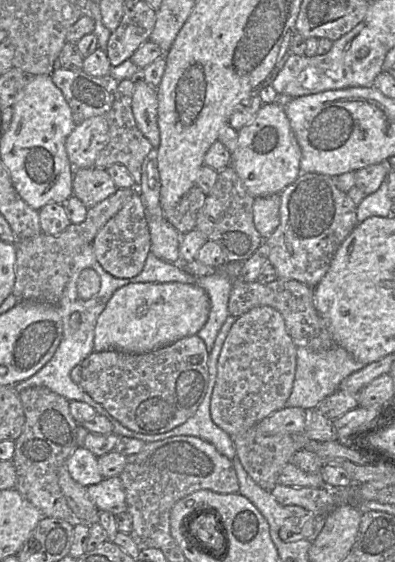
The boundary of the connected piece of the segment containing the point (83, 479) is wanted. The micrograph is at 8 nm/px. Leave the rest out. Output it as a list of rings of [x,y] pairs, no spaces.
[[[83,446],[77,447],[64,465],[73,480],[81,486],[98,484],[104,479],[99,470],[97,457]]]

